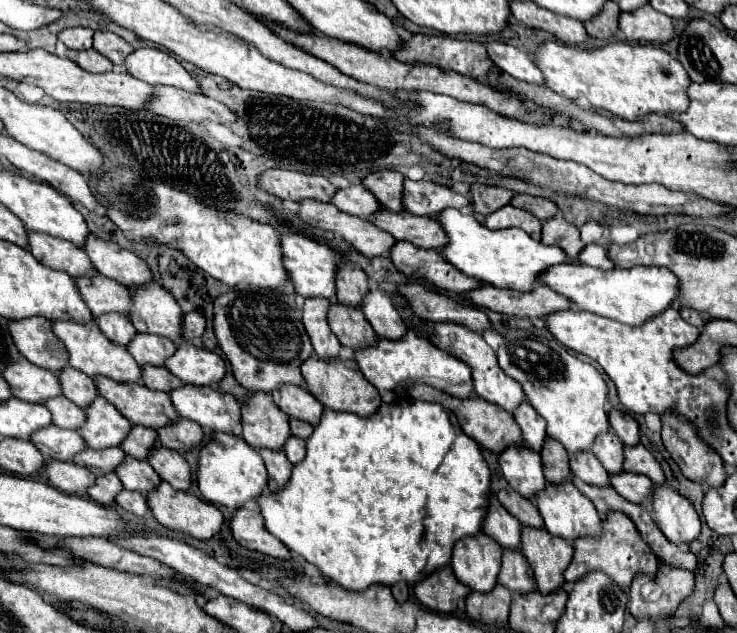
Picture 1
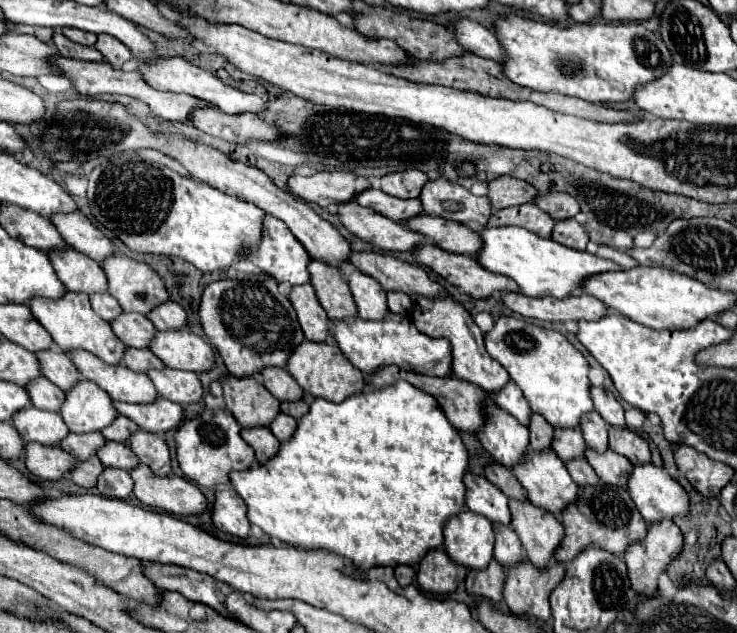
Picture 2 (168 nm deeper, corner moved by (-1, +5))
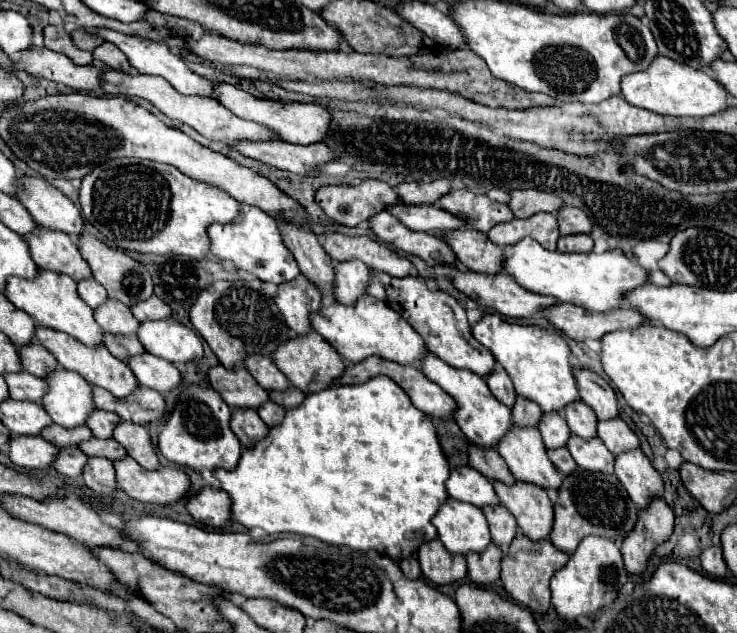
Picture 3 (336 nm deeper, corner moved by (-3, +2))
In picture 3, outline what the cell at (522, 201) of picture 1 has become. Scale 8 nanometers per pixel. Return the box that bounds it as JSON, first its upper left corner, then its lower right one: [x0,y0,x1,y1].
[558,206,592,236]

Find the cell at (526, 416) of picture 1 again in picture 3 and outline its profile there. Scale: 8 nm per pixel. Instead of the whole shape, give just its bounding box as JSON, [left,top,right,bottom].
[486,364,516,408]

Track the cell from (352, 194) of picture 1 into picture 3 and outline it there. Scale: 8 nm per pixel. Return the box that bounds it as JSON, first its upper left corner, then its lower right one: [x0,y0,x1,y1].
[388,204,464,232]

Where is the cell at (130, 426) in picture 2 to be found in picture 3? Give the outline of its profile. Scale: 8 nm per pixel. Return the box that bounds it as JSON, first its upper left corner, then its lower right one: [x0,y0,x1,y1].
[86,410,120,438]

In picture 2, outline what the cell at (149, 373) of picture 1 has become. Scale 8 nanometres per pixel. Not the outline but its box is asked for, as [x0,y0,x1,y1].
[124,347,164,373]

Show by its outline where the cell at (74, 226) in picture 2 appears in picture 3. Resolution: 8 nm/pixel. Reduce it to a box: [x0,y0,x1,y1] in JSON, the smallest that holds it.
[20,178,84,238]

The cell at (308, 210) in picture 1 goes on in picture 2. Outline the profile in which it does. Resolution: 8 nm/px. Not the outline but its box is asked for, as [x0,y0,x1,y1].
[336,201,424,251]

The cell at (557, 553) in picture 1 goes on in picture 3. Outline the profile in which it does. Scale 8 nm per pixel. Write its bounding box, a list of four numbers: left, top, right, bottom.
[492,482,554,540]

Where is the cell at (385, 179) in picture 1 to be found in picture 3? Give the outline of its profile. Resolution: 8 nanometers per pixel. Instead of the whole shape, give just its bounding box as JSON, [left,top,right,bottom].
[396,178,450,204]

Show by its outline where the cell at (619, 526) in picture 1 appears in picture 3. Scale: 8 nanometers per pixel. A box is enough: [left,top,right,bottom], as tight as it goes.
[550,468,638,554]

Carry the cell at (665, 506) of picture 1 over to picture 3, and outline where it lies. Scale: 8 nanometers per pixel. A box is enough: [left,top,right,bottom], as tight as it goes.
[614,448,664,510]

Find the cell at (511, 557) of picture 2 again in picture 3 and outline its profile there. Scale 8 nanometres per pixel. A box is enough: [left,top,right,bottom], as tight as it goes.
[482,506,518,552]

